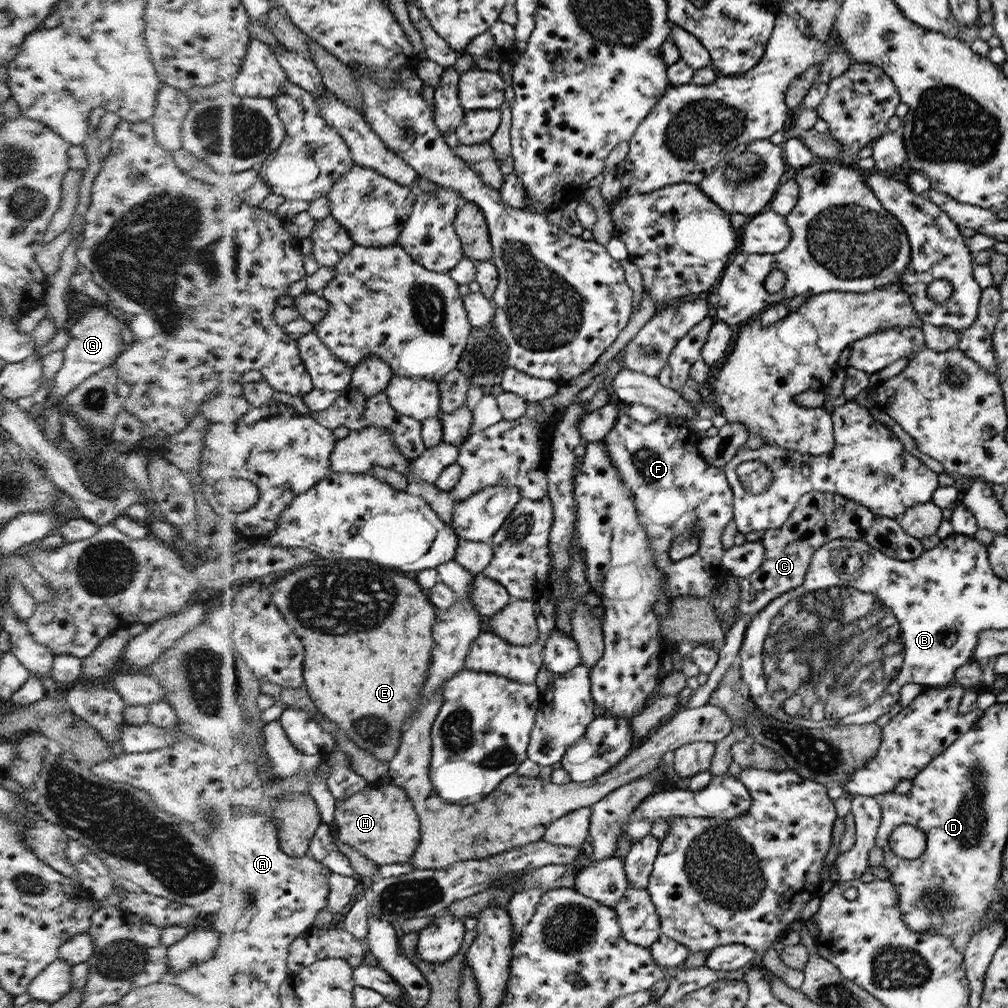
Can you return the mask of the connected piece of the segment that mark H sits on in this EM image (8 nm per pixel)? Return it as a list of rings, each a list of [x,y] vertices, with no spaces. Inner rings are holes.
[[[392,784],[368,785],[361,793],[337,801],[335,822],[342,840],[378,865],[410,863],[423,839],[422,822],[415,802],[405,788]]]

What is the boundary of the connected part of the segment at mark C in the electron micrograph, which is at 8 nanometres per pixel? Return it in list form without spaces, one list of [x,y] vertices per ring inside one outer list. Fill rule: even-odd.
[[[818,491],[806,493],[780,529],[768,529],[763,532],[760,538],[761,544],[766,548],[763,562],[752,575],[740,581],[738,612],[742,615],[756,616],[778,596],[802,586],[812,556],[826,542],[836,540],[840,536],[848,540],[862,540],[876,548],[876,551],[902,561],[919,558],[925,552],[920,539],[906,534],[895,519],[878,516],[869,507],[840,494]]]

